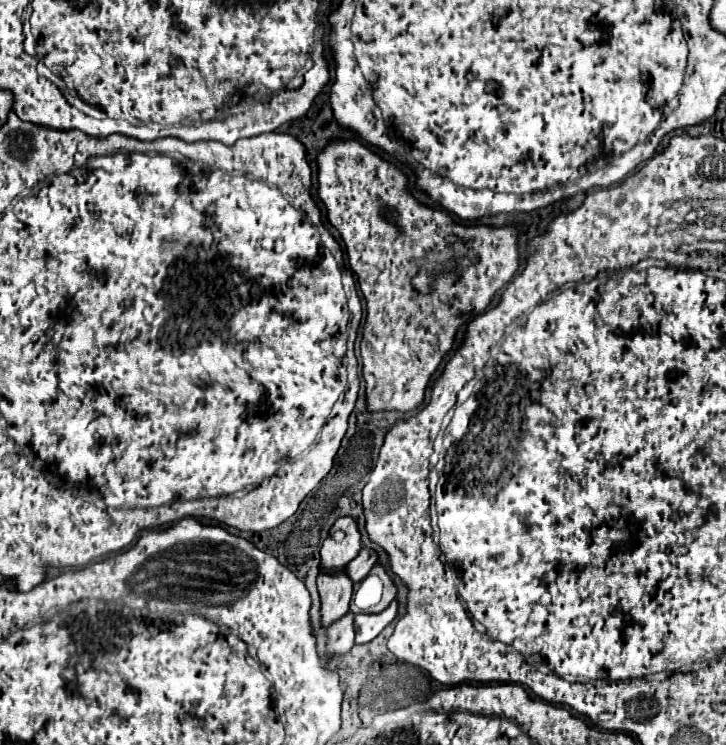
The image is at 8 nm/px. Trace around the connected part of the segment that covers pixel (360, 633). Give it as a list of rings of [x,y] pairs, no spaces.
[[[394,601],[382,613],[376,613],[376,615],[366,615],[366,613],[354,615],[356,645],[364,645],[364,643],[370,643],[372,639],[376,639],[380,635],[380,631],[396,617],[396,607],[398,607],[398,603]]]

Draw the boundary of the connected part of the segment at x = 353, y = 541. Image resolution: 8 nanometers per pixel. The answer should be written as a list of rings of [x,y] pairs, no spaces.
[[[340,517],[332,525],[332,529],[322,545],[320,571],[330,573],[330,575],[344,571],[344,567],[358,555],[360,549],[362,549],[360,533],[358,533],[354,519]]]

